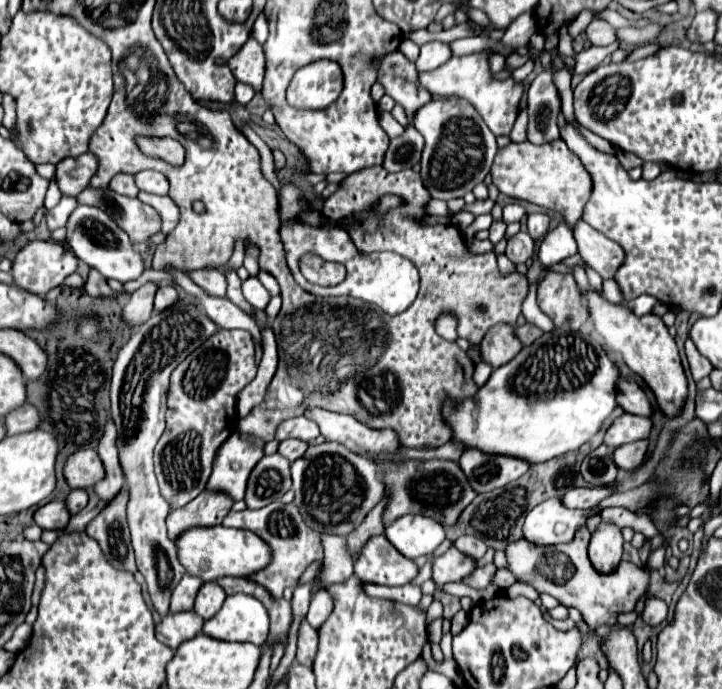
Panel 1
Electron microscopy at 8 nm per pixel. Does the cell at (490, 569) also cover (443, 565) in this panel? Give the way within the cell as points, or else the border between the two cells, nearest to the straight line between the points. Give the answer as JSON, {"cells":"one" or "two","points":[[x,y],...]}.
{"cells":"two","points":[[463,581],[465,577],[469,577],[469,575],[477,568],[477,565],[479,563]]}

